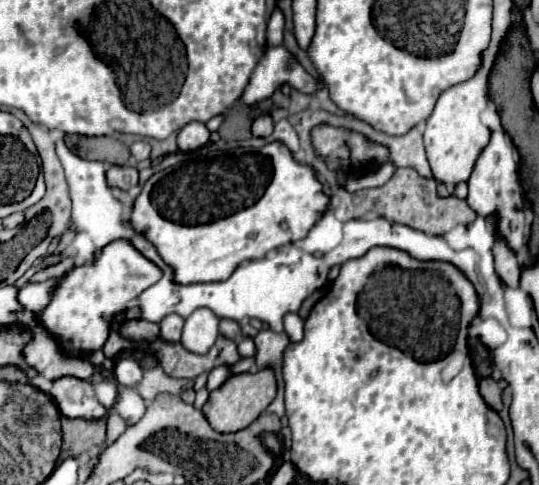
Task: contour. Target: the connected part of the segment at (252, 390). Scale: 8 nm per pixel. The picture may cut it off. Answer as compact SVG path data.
M265 367L257 373L239 373L231 375L219 389L209 393L209 399L203 405L203 413L215 431L233 433L251 425L269 407L275 395L277 395L277 381L271 367Z

